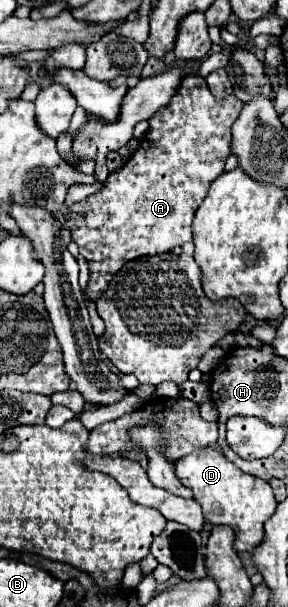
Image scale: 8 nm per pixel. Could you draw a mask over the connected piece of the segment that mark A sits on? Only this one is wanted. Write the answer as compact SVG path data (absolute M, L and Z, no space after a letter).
M200 74L184 76L172 100L148 120L150 130L142 138L132 158L120 170L116 170L116 174L112 172L106 178L102 190L68 208L70 218L64 222L64 228L70 230L72 240L78 244L80 254L90 266L90 282L84 288L84 296L88 300L96 302L108 290L112 274L116 274L126 262L170 252L174 246L182 246L184 242L192 240L194 212L204 200L210 184L224 172L224 162L230 156L230 128L240 116L240 110L242 102L234 94L224 100L216 100Z

